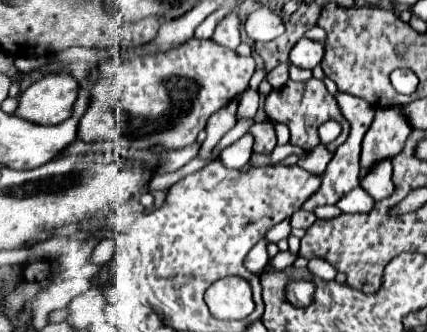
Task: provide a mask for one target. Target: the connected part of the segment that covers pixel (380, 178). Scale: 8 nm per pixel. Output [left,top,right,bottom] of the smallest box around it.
[361,161,393,199]

